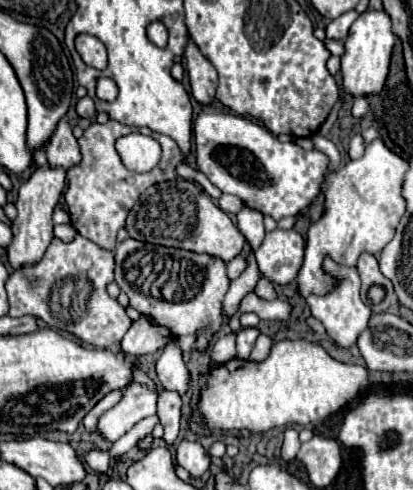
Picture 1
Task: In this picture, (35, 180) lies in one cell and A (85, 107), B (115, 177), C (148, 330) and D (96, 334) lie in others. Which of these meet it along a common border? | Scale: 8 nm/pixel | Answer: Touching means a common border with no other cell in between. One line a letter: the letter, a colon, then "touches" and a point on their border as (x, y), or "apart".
A: apart
B: touches (65, 182)
C: apart
D: touches (37, 260)

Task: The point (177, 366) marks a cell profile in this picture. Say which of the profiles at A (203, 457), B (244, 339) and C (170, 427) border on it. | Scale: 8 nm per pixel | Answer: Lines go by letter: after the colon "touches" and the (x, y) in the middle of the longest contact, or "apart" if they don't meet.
A: apart
B: apart
C: touches (173, 390)

